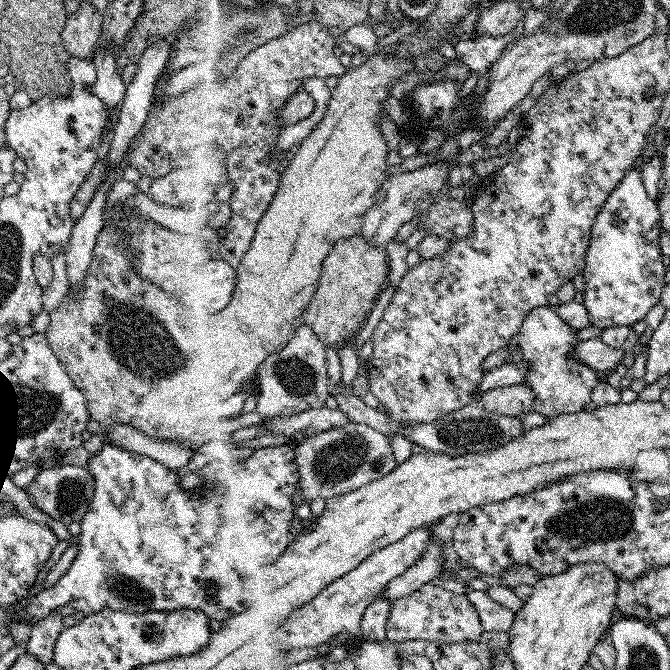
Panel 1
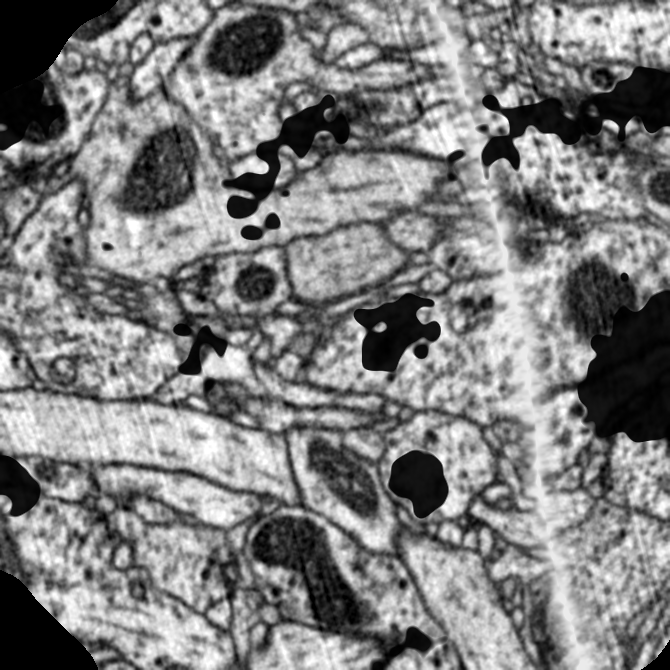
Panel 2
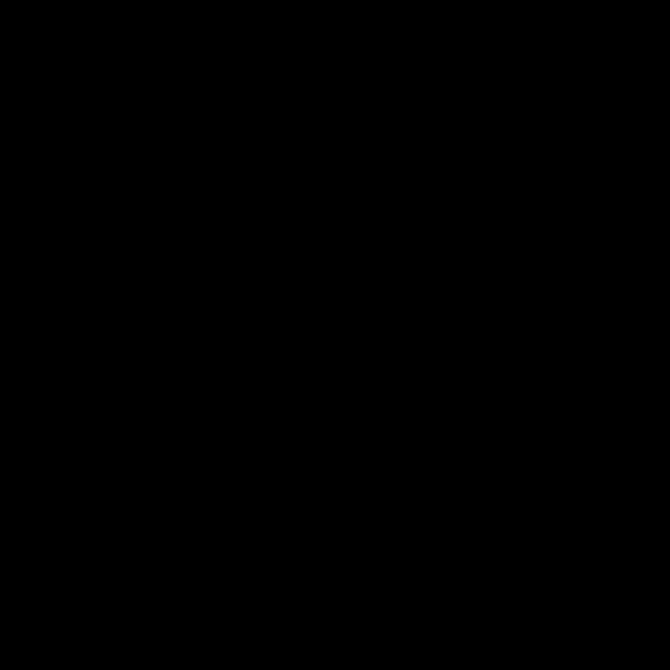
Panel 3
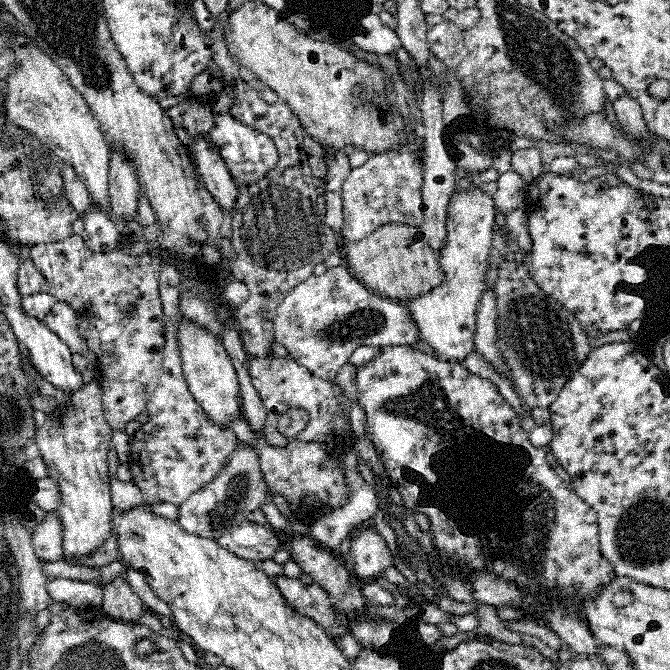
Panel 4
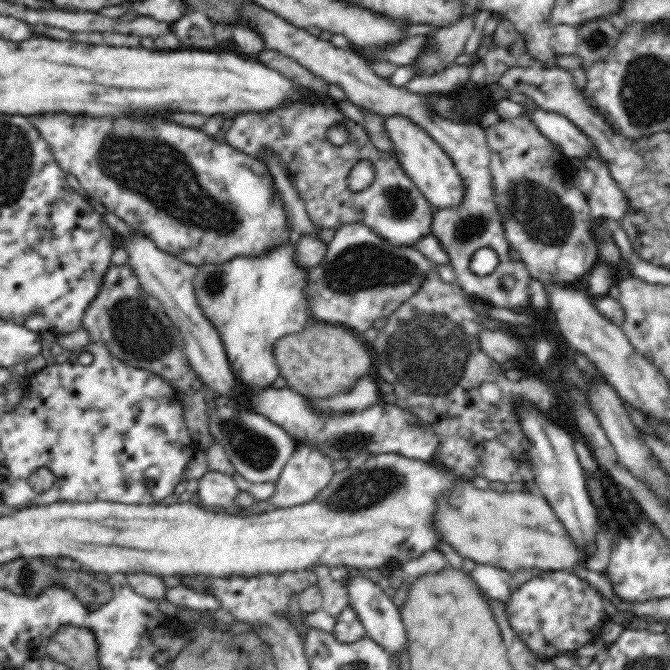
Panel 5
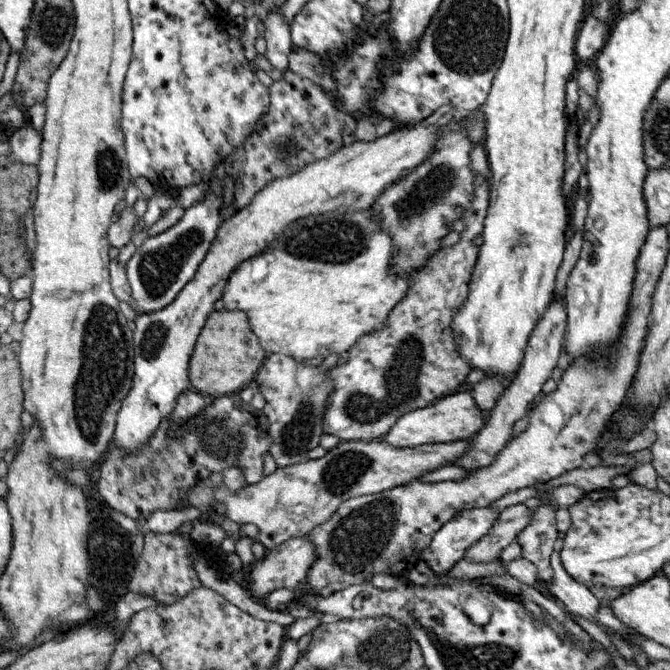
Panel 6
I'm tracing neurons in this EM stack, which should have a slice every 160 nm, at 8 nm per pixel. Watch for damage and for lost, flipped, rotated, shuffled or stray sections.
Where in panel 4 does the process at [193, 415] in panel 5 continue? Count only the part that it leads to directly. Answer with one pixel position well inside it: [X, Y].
[541, 342]

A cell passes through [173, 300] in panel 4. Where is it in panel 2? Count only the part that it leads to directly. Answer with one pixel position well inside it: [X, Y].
[312, 573]

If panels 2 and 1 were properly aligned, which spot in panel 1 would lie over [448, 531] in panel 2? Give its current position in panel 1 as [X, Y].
[604, 400]

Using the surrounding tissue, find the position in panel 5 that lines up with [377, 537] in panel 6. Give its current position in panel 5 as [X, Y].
[532, 197]

